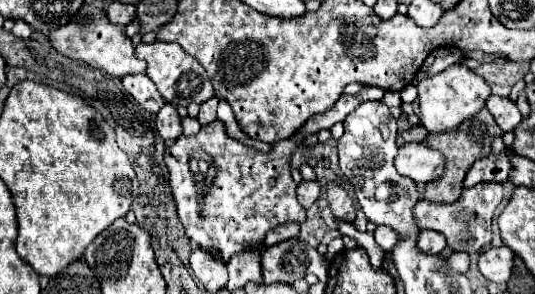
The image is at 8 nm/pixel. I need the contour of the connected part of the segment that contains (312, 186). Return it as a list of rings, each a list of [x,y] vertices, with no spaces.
[[[301,181],[297,187],[297,199],[305,209],[309,209],[317,201],[319,191],[321,191],[321,187],[317,181]]]

